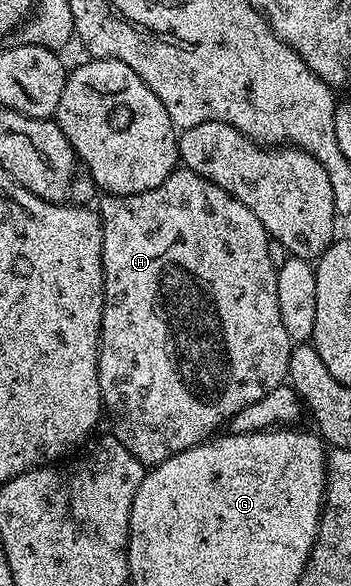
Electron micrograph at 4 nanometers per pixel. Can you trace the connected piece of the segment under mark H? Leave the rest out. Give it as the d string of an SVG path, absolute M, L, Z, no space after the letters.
M177 166L168 175L166 182L162 182L162 186L154 186L154 190L146 190L142 194L134 194L133 196L113 196L108 194L103 199L99 201L99 204L101 204L98 204L100 225L104 231L102 234L104 313L102 314L102 322L100 323L100 399L103 407L106 409L107 419L108 416L112 419L112 428L110 428L111 435L116 436L118 442L122 442L122 446L126 446L126 450L130 450L130 454L134 454L134 458L138 458L140 464L155 466L166 462L166 458L170 458L182 450L190 450L194 446L204 443L205 440L215 437L227 425L228 419L234 414L238 414L238 410L250 406L250 402L258 402L258 398L266 398L266 394L270 394L270 390L274 390L279 384L285 383L288 379L288 363L290 362L290 354L292 353L294 343L287 336L286 329L282 326L282 321L279 317L278 282L276 281L277 265L275 263L272 264L272 252L268 249L270 237L267 230L262 226L262 222L258 222L258 218L254 218L251 210L246 210L246 206L242 206L242 202L238 202L238 198L226 194L226 190L214 186L214 182L210 182L206 178L194 174L188 168Z

